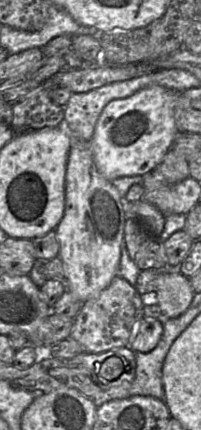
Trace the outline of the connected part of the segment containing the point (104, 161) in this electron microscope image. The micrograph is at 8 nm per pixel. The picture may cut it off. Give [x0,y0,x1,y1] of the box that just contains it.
[89,86,179,179]

